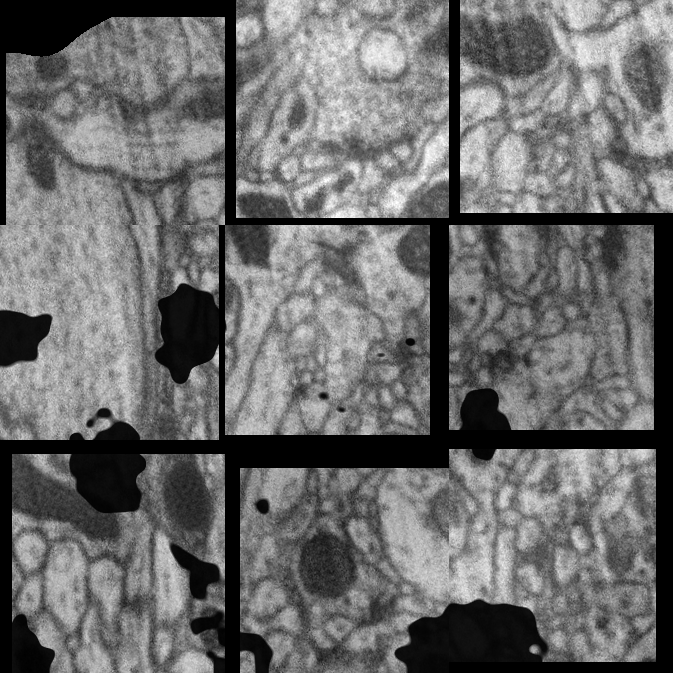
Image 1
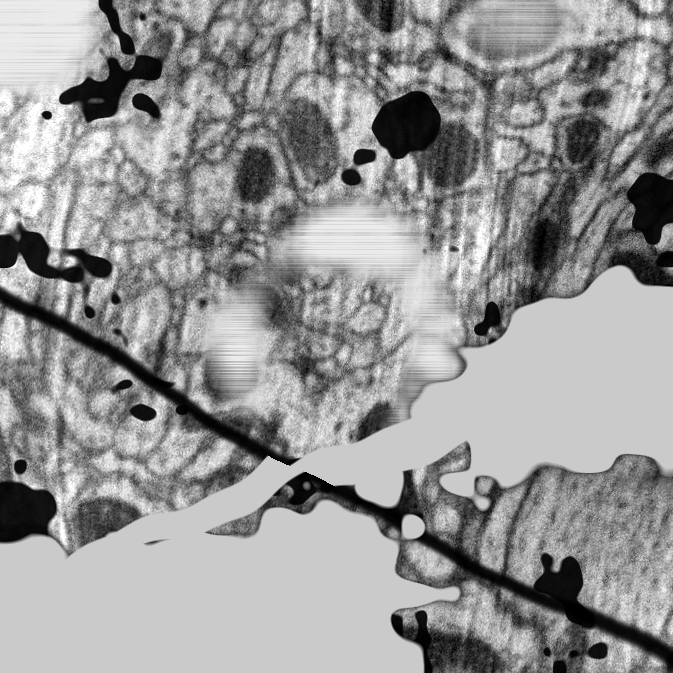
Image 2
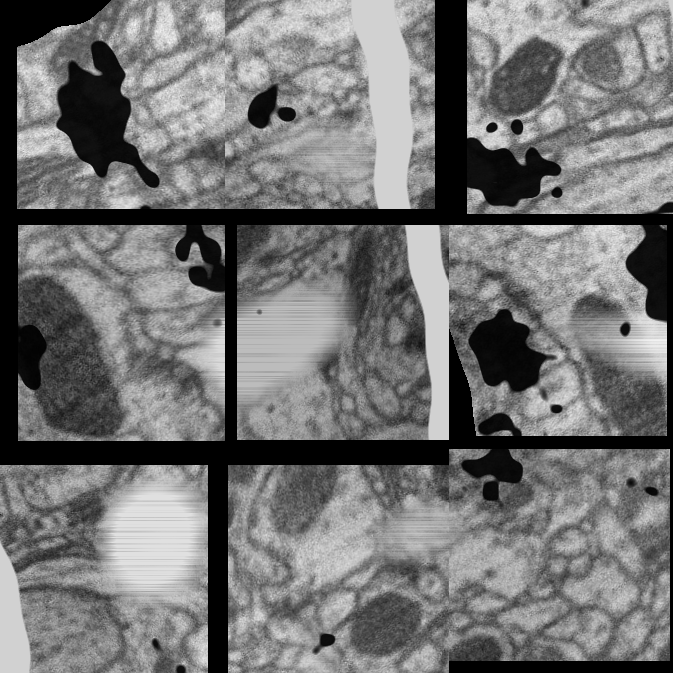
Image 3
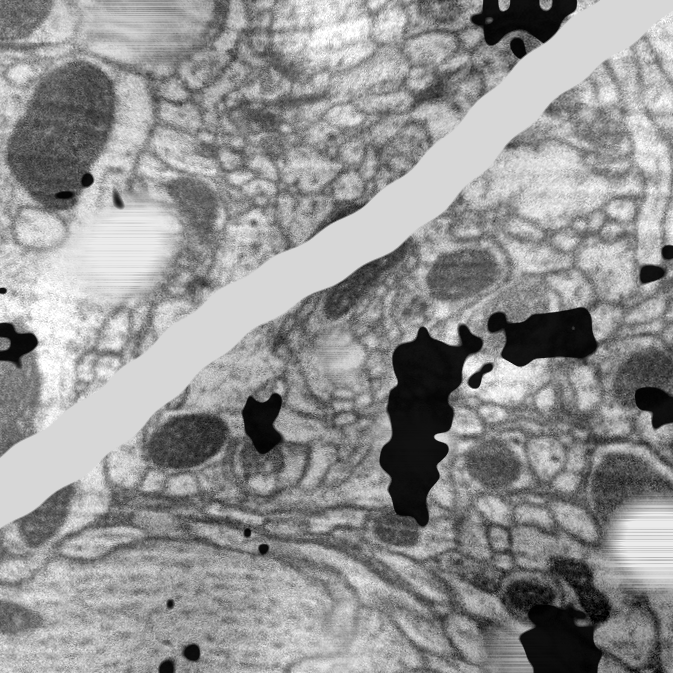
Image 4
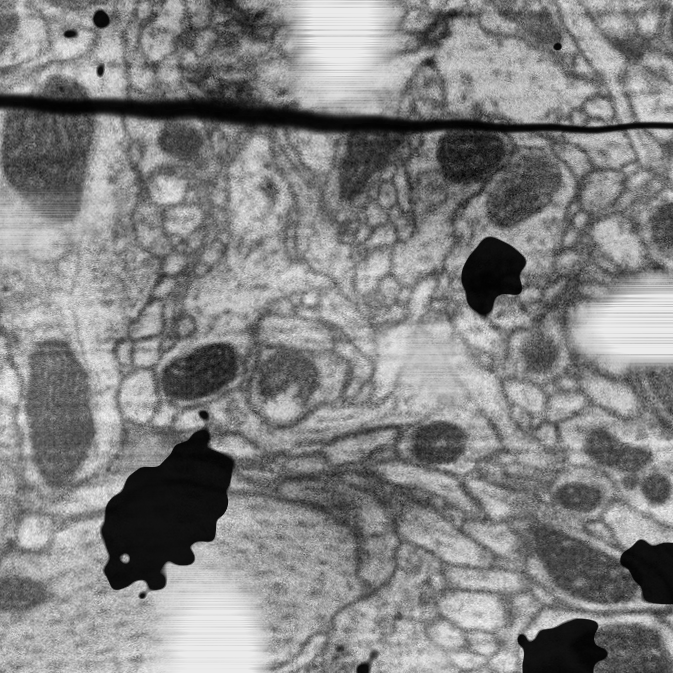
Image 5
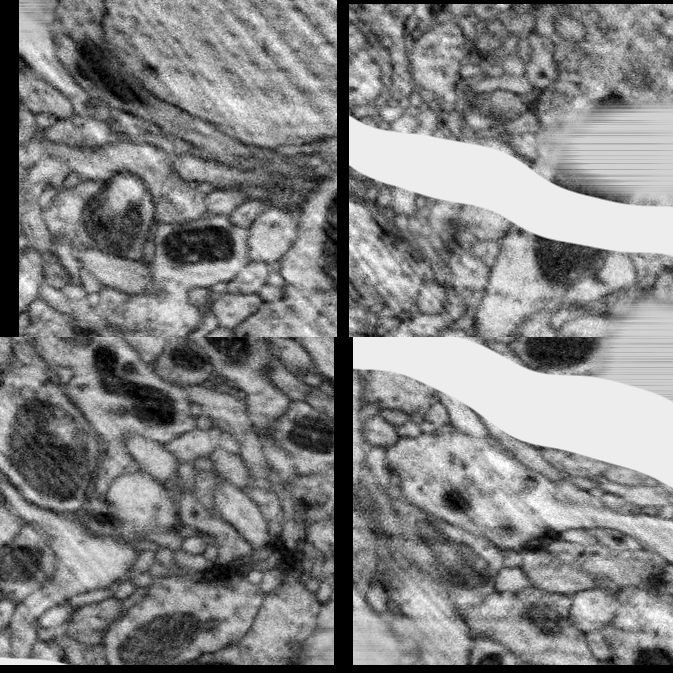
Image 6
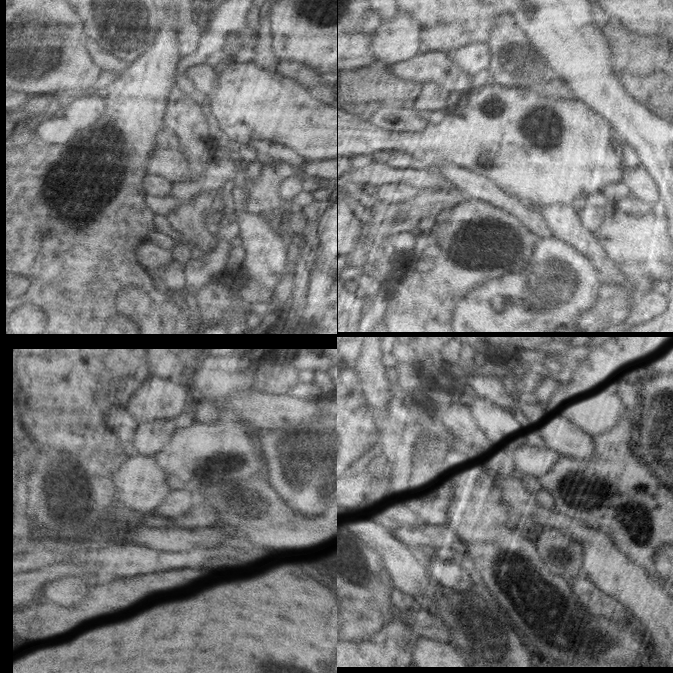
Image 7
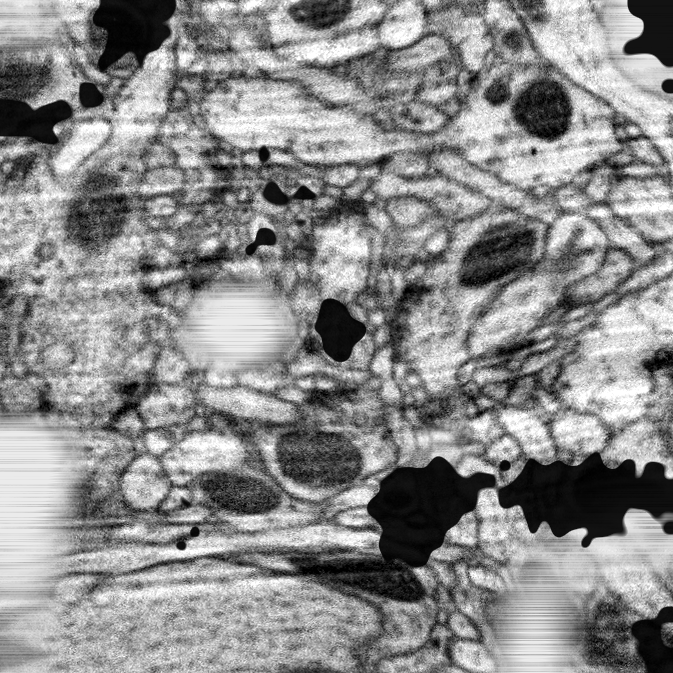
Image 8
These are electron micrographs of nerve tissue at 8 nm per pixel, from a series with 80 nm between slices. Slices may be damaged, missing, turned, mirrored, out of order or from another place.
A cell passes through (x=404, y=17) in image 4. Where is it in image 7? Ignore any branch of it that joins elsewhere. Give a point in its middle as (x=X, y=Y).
(x=399, y=40)

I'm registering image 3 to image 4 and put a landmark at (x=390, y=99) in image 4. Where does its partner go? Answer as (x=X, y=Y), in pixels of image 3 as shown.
(x=307, y=134)

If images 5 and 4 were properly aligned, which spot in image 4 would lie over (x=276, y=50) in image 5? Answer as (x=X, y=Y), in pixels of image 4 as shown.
(x=305, y=92)

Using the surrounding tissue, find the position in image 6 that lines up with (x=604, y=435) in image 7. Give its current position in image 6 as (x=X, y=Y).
(x=126, y=464)

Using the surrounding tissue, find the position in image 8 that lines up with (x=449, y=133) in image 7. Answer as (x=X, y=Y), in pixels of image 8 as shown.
(x=458, y=127)

